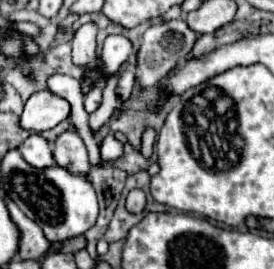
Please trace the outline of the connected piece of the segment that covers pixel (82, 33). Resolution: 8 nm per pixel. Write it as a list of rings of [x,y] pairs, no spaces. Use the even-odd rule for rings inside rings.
[[[94,22],[82,24],[72,38],[72,60],[78,66],[84,66],[84,70],[96,68],[100,60],[96,58],[96,34],[98,26]]]

